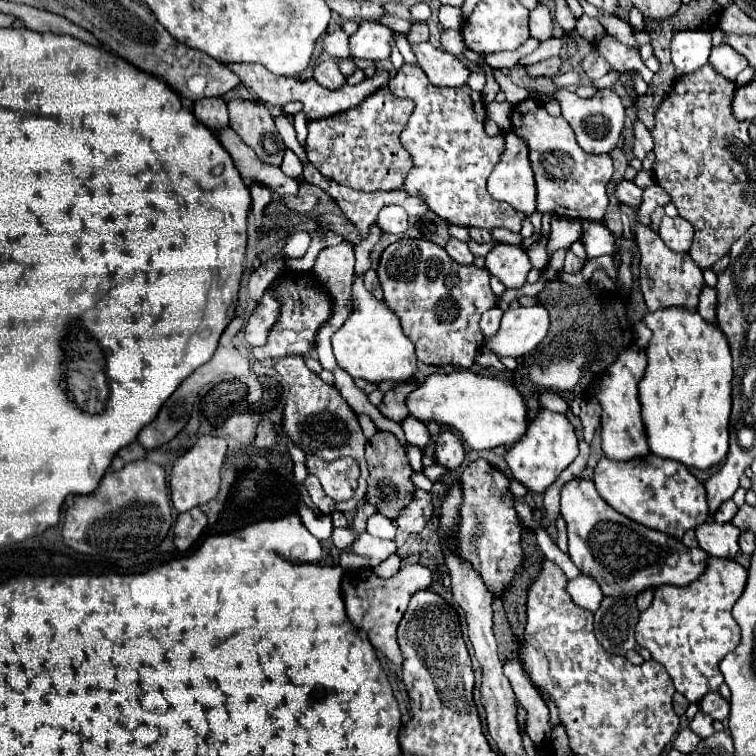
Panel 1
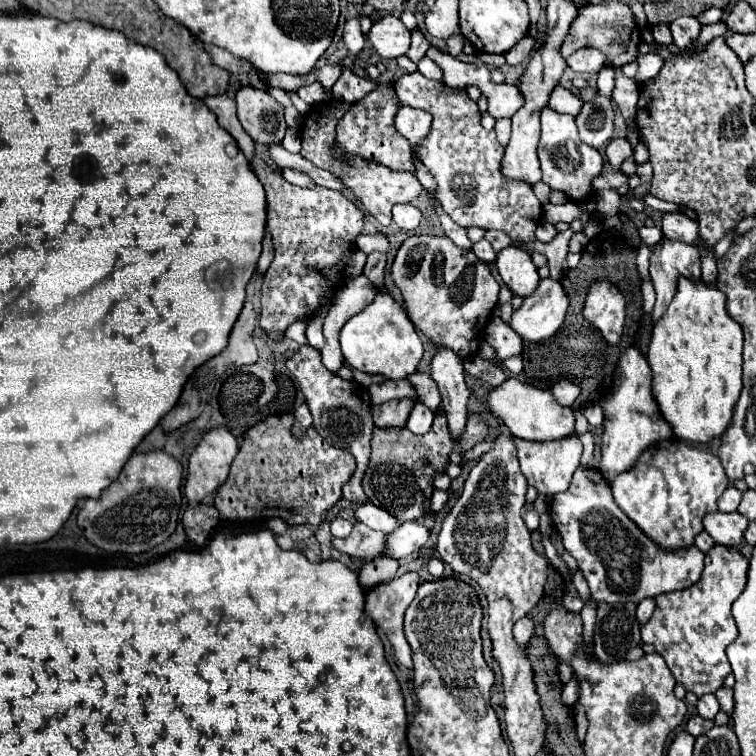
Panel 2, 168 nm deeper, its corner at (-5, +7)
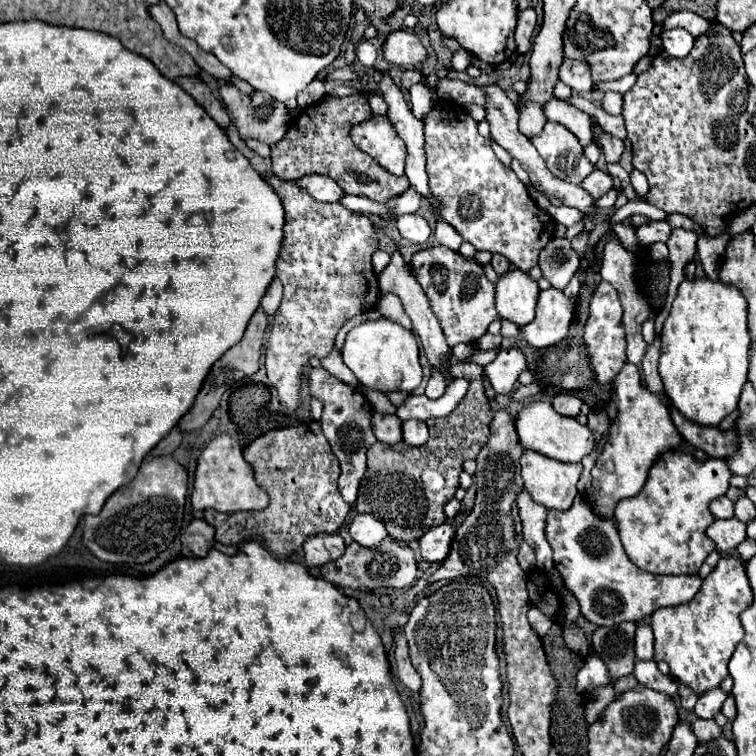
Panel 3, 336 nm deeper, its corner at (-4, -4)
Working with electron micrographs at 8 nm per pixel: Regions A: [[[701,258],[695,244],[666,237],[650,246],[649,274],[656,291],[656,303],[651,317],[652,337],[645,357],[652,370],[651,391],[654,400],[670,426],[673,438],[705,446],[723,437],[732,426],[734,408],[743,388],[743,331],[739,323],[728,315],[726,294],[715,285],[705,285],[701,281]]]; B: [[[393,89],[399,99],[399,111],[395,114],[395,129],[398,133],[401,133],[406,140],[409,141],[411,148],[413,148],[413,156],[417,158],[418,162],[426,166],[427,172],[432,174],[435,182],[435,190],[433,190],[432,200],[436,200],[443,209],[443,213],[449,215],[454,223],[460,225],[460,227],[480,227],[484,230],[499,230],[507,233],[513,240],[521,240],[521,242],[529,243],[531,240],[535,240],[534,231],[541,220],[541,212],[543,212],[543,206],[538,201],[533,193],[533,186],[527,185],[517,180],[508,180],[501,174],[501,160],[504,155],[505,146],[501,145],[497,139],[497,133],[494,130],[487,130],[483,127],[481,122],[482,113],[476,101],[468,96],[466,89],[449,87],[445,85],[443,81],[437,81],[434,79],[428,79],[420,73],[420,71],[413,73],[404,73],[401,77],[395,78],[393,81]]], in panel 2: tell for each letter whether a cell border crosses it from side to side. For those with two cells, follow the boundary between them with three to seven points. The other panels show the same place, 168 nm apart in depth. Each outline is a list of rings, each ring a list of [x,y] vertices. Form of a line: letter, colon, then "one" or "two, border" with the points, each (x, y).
A: two, border (700, 281), (694, 282), (680, 276), (672, 300), (661, 316), (653, 322)
B: two, border (399, 104), (403, 103), (426, 110), (432, 118), (428, 131), (414, 148)

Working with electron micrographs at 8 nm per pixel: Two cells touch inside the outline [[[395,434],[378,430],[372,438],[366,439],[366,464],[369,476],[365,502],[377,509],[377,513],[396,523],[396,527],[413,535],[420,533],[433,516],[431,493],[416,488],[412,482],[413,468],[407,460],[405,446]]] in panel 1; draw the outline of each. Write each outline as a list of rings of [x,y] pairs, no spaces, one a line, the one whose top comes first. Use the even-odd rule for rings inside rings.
[[[378,430],[372,438],[366,439],[366,464],[368,465],[369,476],[365,502],[377,509],[377,513],[396,522],[401,511],[414,500],[416,488],[412,482],[413,468],[407,460],[405,446],[395,438],[395,434]]]
[[[417,489],[414,500],[404,508],[404,511],[401,511],[397,518],[396,527],[413,535],[420,533],[433,516],[433,507],[431,493]]]

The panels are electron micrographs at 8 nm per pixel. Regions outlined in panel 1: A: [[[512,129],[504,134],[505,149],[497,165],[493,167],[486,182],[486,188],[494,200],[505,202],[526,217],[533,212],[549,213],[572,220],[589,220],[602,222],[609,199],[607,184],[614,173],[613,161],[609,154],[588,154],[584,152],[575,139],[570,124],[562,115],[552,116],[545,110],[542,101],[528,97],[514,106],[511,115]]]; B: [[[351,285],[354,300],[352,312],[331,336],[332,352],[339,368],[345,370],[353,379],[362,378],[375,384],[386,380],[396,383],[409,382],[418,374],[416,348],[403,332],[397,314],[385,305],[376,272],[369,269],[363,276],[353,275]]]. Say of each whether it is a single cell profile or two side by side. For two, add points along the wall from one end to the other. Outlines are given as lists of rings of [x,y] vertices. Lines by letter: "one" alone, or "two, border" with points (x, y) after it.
A: two, border (512, 128), (525, 142), (528, 149), (528, 160), (535, 182), (536, 210)
B: two, border (363, 276), (362, 283), (364, 287), (376, 297), (382, 299)

